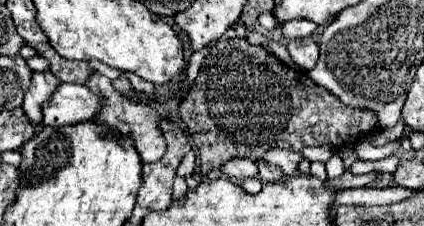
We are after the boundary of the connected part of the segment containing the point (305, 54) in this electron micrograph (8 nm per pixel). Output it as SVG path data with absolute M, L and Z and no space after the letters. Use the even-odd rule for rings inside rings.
M299 38L299 40L291 40L287 44L287 50L293 58L293 62L297 66L301 66L303 70L311 70L317 60L319 60L319 46L313 42L313 38Z

